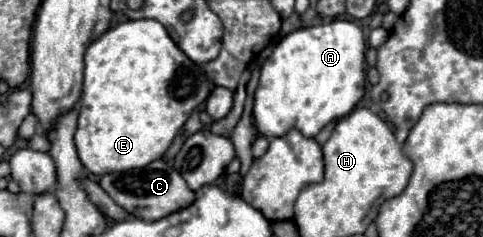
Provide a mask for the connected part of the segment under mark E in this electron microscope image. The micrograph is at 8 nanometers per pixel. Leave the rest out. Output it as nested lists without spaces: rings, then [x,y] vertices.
[[[127,20],[109,28],[85,52],[83,94],[75,144],[83,166],[97,176],[127,172],[159,160],[195,108],[211,92],[205,70],[189,60],[157,20]]]

